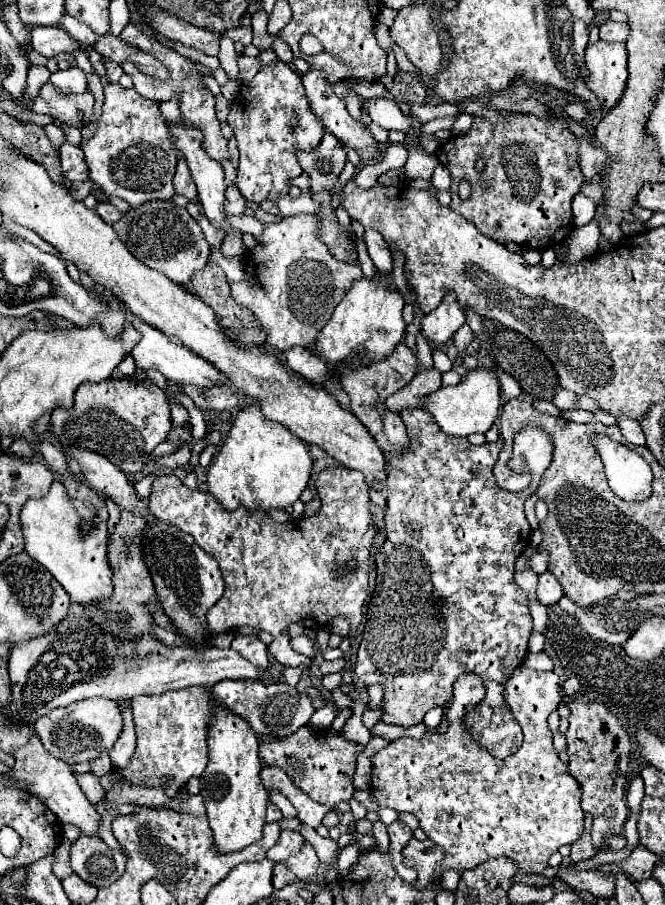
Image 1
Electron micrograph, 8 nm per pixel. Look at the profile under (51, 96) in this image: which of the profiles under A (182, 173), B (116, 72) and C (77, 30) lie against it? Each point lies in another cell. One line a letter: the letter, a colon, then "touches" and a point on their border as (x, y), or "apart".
A: apart
B: apart
C: apart

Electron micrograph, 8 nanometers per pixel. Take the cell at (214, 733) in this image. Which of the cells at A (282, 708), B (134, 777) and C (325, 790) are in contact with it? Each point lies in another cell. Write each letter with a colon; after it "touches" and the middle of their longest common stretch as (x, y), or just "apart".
A: touches (237, 714)
B: touches (206, 736)
C: touches (258, 752)

